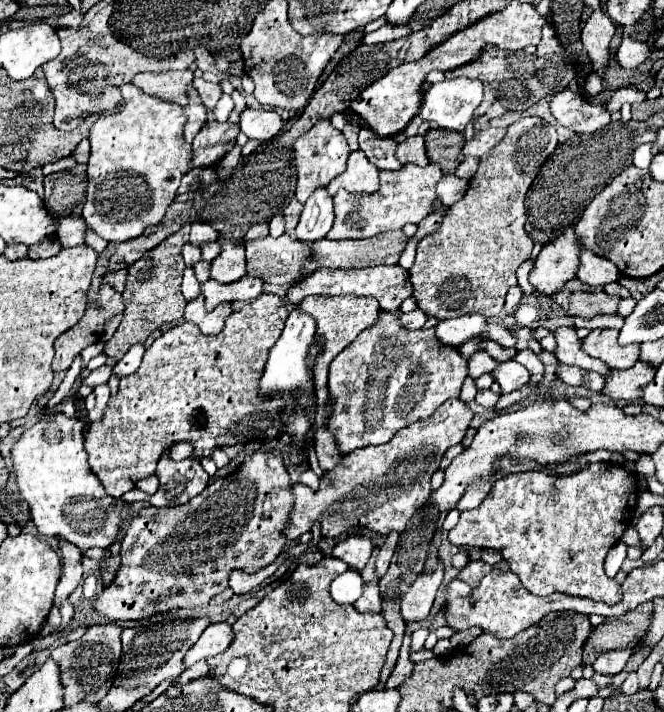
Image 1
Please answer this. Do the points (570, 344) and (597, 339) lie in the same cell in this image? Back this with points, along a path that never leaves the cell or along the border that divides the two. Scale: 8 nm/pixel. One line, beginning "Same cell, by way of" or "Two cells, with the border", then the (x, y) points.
Two cells, with the border (582, 340), (582, 348), (584, 349), (584, 352), (587, 352), (591, 357), (599, 359), (599, 361), (605, 362), (611, 369)

